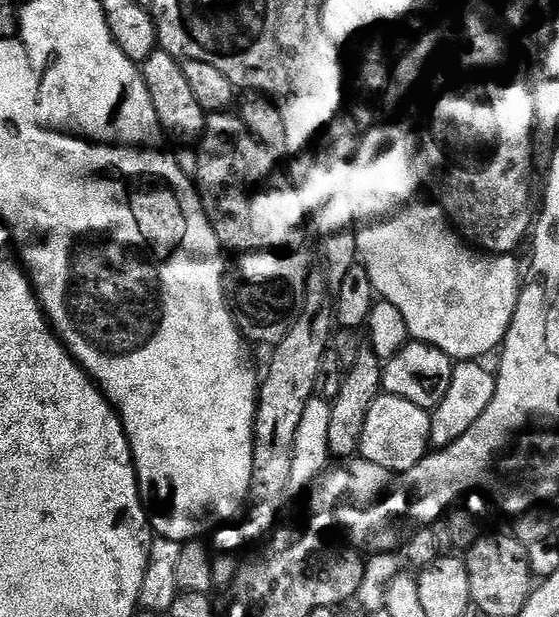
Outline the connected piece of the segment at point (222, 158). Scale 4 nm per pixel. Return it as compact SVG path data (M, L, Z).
M228 110L214 111L206 114L205 127L201 130L199 144L201 148L197 151L197 175L195 174L195 186L201 196L201 204L211 221L211 229L215 229L215 237L221 242L222 248L233 250L233 253L244 253L247 251L276 251L284 252L286 249L297 249L301 243L301 226L307 223L307 212L301 200L300 190L295 186L294 180L284 170L273 171L275 156L264 147L256 137L247 129L240 115L230 113Z

